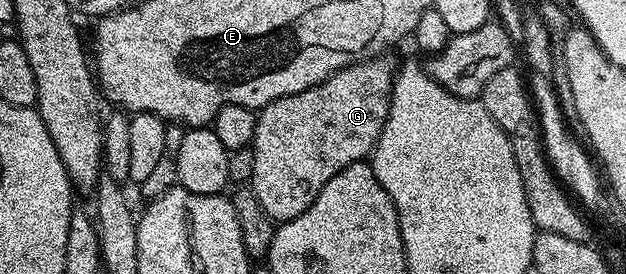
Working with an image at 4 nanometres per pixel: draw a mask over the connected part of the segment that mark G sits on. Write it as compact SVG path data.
M387 56L365 58L337 71L305 92L273 100L258 111L255 140L250 147L253 152L253 176L249 186L271 219L280 223L301 216L301 212L314 204L321 188L325 188L337 172L349 168L349 164L364 161L374 151L389 116L391 88L395 84L396 73L396 63L391 63Z

